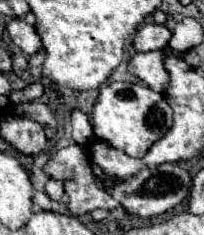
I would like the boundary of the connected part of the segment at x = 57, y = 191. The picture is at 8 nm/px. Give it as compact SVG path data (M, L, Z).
M50 178L48 182L46 182L46 194L52 198L52 200L62 200L64 198L64 184L62 184L62 180L54 180L54 178Z

